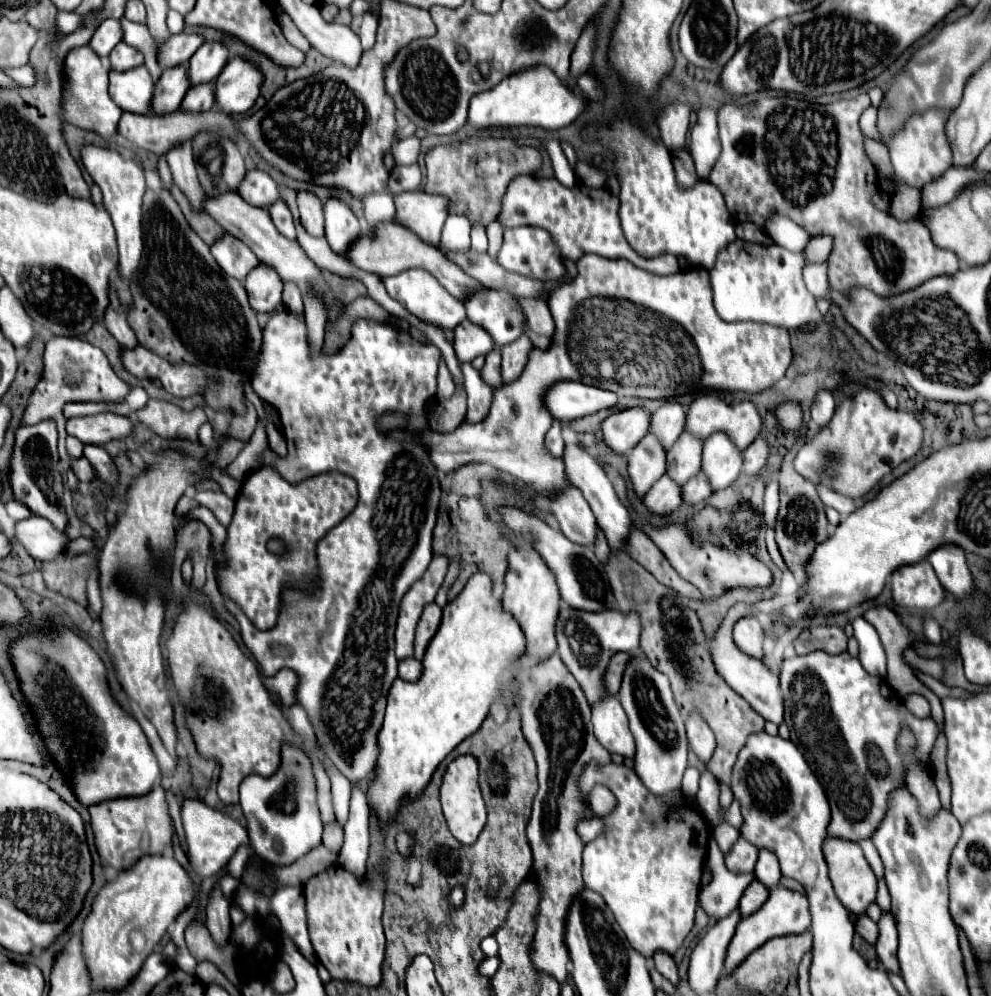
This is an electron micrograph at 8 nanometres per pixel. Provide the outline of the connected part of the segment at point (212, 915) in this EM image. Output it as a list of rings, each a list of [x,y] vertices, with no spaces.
[[[211,891],[207,905],[207,929],[217,947],[223,947],[231,935],[231,919],[229,919],[229,901],[217,891]]]

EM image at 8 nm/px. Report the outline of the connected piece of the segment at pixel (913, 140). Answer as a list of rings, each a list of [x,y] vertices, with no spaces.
[[[927,109],[925,113],[913,113],[909,121],[897,131],[897,137],[889,141],[887,149],[891,155],[891,163],[895,169],[895,177],[909,187],[925,187],[939,179],[947,169],[953,167],[953,153],[945,135],[945,123],[949,119],[949,111]]]

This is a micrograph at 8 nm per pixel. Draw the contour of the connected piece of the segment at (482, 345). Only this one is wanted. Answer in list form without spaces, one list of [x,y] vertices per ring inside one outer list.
[[[467,319],[461,321],[461,325],[457,325],[455,353],[457,353],[459,361],[473,361],[479,355],[487,355],[493,347],[495,347],[495,343],[483,327],[479,327]]]

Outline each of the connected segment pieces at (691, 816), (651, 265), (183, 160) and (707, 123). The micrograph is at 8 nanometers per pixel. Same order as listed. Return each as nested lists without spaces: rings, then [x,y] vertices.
[[[591,763],[585,767],[579,781],[583,801],[597,783],[613,791],[617,807],[603,819],[607,833],[585,845],[583,881],[603,897],[629,945],[633,945],[633,949],[637,949],[651,965],[657,951],[675,955],[693,927],[709,827],[697,811],[683,803],[673,809],[667,807],[669,799],[683,797],[679,791],[667,797],[655,797],[645,789],[637,773],[625,765],[609,763],[597,767]]]
[[[533,175],[515,177],[503,197],[503,209],[497,217],[505,227],[535,225],[551,233],[563,255],[571,261],[581,259],[587,253],[595,253],[605,259],[627,259],[639,269],[655,275],[669,275],[679,271],[677,257],[663,253],[657,257],[641,257],[625,241],[619,221],[619,199],[609,189],[591,189],[577,183],[573,189],[563,187],[557,179],[539,179]]]
[[[189,141],[177,143],[173,149],[169,149],[165,153],[165,157],[167,157],[167,163],[171,167],[175,185],[185,193],[185,197],[193,203],[193,207],[201,209],[203,207],[203,189],[201,189],[201,183],[197,179],[191,143]]]
[[[701,109],[697,113],[697,123],[691,129],[689,153],[695,161],[695,169],[699,179],[707,179],[713,163],[717,161],[721,151],[721,143],[717,137],[717,115],[715,109]]]

